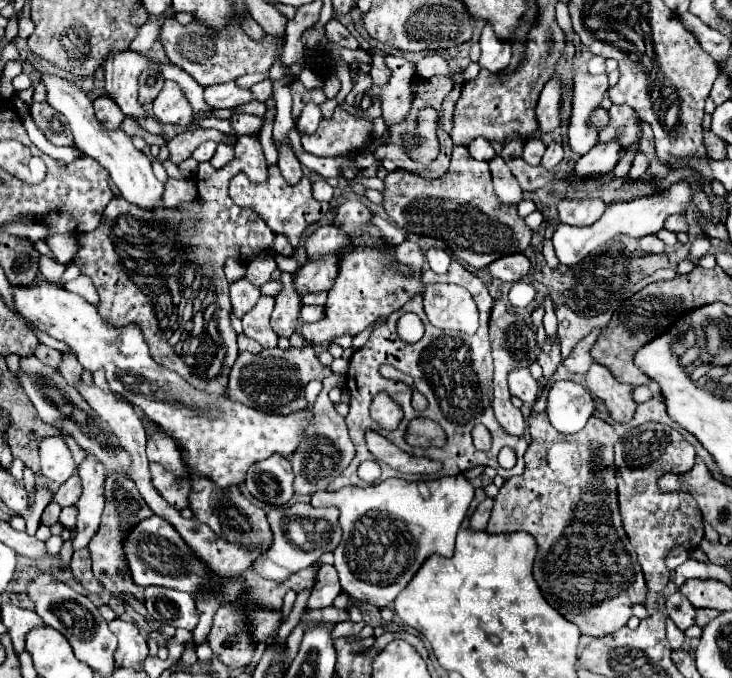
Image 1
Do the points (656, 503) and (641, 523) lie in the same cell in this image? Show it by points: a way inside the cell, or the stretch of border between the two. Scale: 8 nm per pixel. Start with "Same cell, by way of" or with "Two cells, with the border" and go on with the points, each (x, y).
Same cell, by way of (639, 506)

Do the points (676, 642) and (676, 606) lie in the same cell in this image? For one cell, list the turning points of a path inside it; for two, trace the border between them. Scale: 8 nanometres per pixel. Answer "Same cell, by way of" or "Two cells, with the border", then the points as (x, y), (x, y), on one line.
Two cells, with the border (667, 617), (669, 617), (677, 625), (677, 628), (679, 628), (679, 630), (684, 631)

